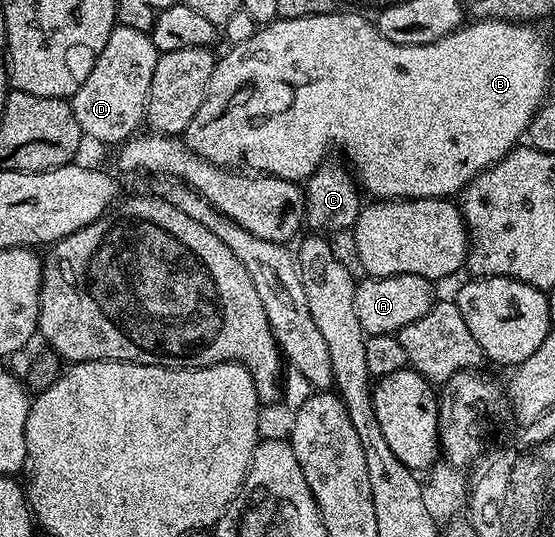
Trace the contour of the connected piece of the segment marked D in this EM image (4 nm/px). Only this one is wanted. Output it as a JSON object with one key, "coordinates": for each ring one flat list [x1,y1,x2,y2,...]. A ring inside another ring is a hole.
{"coordinates":[[115,27,110,38,106,38,106,46,102,46,102,54,94,62,94,70,82,82,80,89,72,95,70,103,74,110,74,118,78,118,78,126,85,137,97,140,100,144,119,146,125,140,137,135,139,124,143,125,148,111,148,91,154,78,157,50,151,35,129,28]]}

